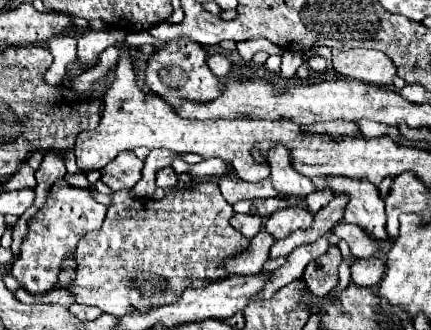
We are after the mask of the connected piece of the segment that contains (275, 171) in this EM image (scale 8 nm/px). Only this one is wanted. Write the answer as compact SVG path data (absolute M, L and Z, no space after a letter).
M272 147L268 153L268 163L270 163L270 177L274 181L274 187L282 193L288 193L292 197L304 199L308 193L314 191L314 185L308 177L300 175L292 167L292 159L288 157L290 151L286 147Z

